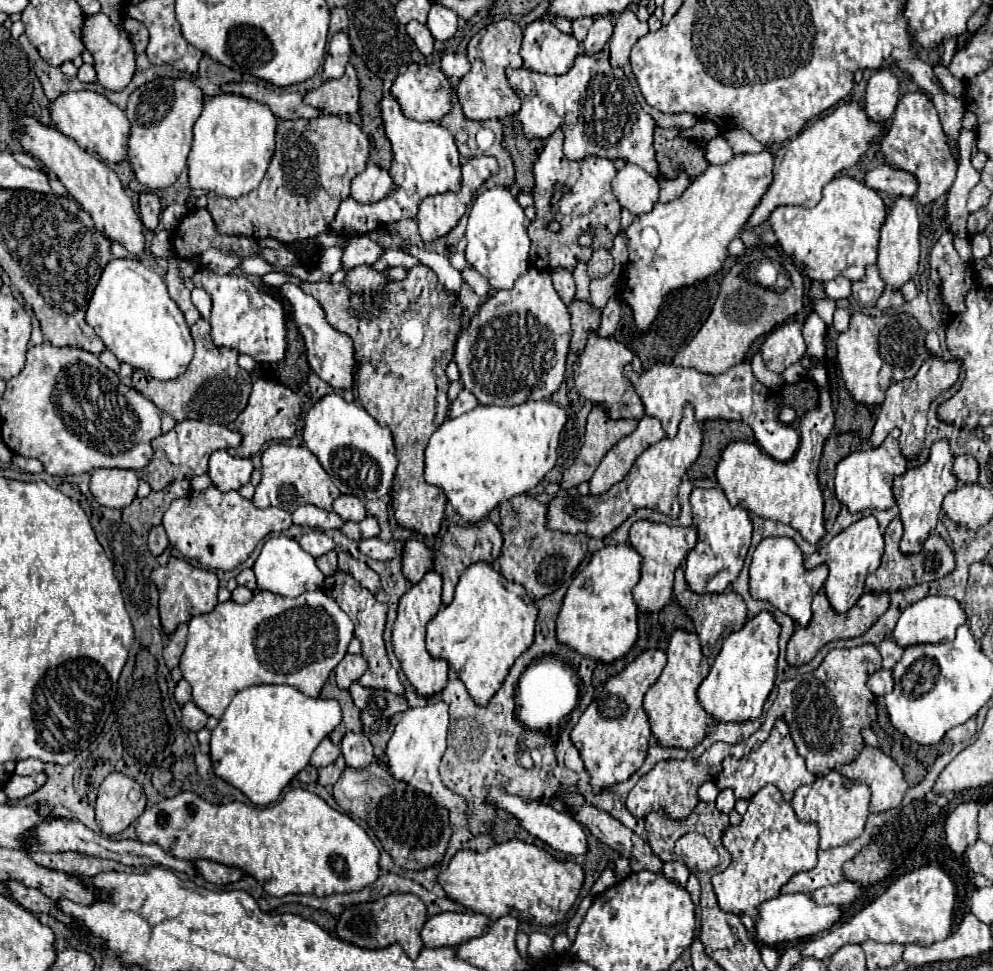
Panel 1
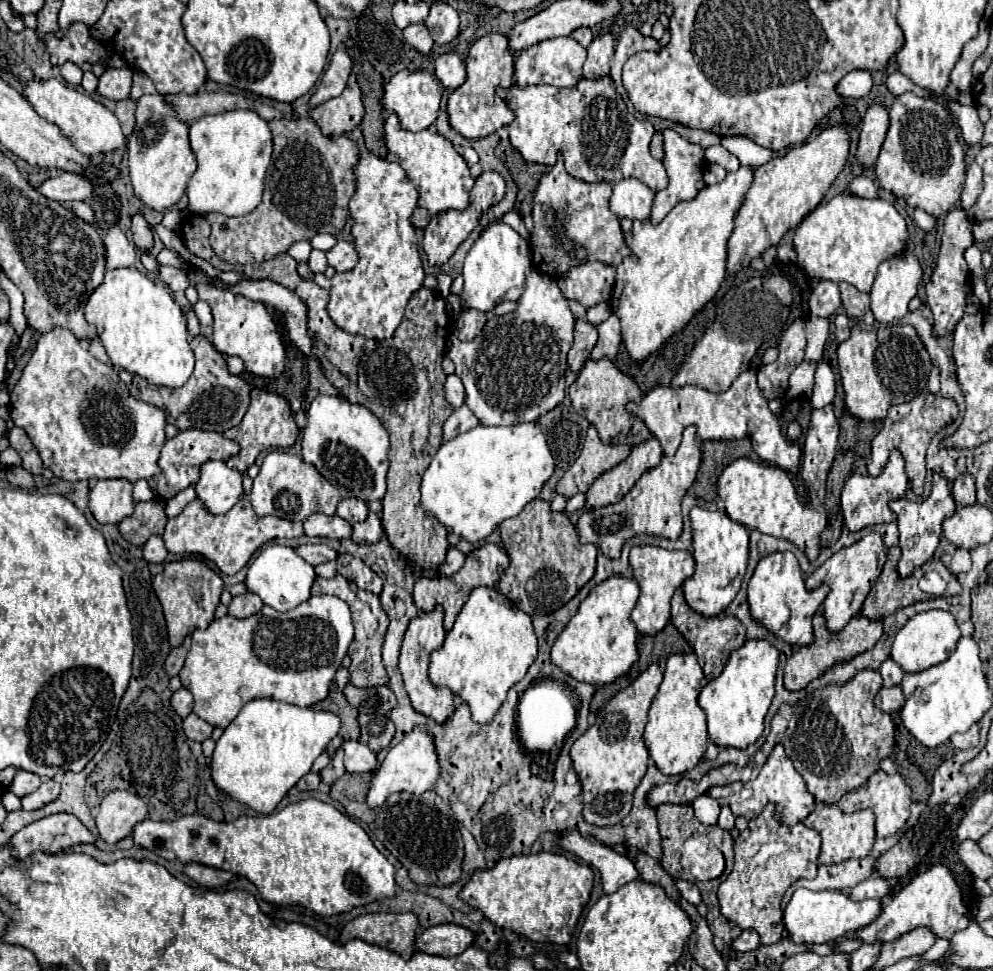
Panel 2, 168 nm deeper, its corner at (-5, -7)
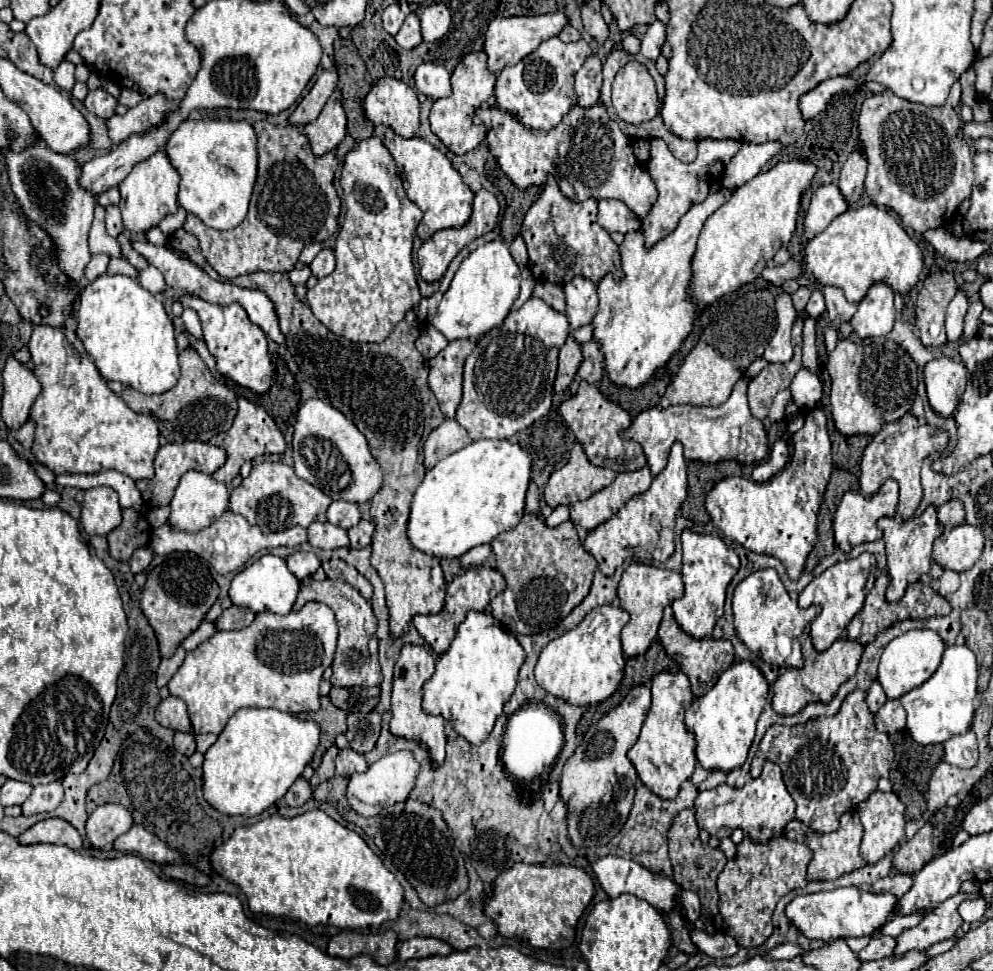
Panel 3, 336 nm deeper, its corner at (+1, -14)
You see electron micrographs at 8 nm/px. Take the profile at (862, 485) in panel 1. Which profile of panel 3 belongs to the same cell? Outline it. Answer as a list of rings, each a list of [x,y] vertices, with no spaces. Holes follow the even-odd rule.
[[[894,478],[886,480],[882,484],[882,488],[870,498],[866,498],[860,492],[846,492],[842,502],[838,504],[838,510],[834,516],[834,534],[836,534],[838,548],[842,548],[844,552],[850,552],[860,542],[870,542],[870,540],[882,538],[882,530],[876,526],[876,522],[882,516],[894,516],[896,508],[898,508],[898,482]]]

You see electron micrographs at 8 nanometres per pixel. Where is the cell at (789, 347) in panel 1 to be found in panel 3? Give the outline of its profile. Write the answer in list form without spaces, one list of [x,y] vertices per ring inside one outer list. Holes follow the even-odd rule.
[[[798,318],[792,328],[792,344],[794,344],[794,358],[786,364],[768,364],[756,378],[748,384],[748,402],[750,410],[756,418],[764,420],[768,416],[770,404],[778,390],[788,388],[794,374],[802,368],[800,356],[802,356],[802,324],[804,320]]]

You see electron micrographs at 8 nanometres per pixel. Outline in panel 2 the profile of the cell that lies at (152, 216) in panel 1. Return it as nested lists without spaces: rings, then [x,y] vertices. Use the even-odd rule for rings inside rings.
[[[138,213],[132,217],[132,239],[136,243],[136,247],[142,251],[142,253],[148,253],[152,249],[152,231],[150,231],[150,225],[148,221]]]

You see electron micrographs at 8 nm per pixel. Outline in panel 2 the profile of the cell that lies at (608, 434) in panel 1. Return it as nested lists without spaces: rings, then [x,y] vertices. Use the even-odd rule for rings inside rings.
[[[594,427],[588,429],[580,457],[568,467],[556,485],[556,493],[566,499],[576,493],[586,493],[588,487],[608,469],[622,463],[630,453],[628,445],[604,445]]]

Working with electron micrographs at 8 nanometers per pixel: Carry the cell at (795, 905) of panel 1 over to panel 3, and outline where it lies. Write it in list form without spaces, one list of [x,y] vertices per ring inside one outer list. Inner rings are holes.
[[[836,888],[832,892],[816,892],[816,894],[802,894],[796,896],[786,906],[786,918],[798,932],[810,940],[836,940],[848,936],[868,936],[876,932],[894,912],[896,898],[892,894],[872,894],[866,890],[850,888]]]

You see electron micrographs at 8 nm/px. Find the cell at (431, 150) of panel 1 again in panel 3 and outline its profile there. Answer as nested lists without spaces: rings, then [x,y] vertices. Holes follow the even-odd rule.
[[[386,128],[384,134],[384,146],[390,150],[392,158],[396,160],[400,178],[404,182],[404,190],[408,198],[424,212],[424,218],[420,220],[416,234],[422,240],[428,240],[436,230],[442,228],[460,228],[468,222],[472,212],[472,190],[462,182],[458,170],[452,168],[452,162],[430,142],[414,136],[414,138],[402,138],[392,128]]]

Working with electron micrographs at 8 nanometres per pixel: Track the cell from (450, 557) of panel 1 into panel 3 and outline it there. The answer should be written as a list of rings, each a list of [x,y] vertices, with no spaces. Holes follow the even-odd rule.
[[[476,566],[476,568],[468,568],[466,572],[462,572],[460,576],[456,576],[448,588],[446,588],[446,602],[444,602],[444,608],[442,612],[438,614],[418,614],[414,616],[414,626],[416,630],[420,632],[420,636],[426,640],[426,644],[430,644],[430,648],[436,652],[436,654],[442,654],[448,650],[456,630],[458,630],[458,624],[464,620],[466,612],[468,610],[484,610],[490,602],[490,598],[494,594],[498,594],[500,590],[504,590],[506,582],[502,578],[502,574],[496,570],[496,568],[486,568],[486,566]]]

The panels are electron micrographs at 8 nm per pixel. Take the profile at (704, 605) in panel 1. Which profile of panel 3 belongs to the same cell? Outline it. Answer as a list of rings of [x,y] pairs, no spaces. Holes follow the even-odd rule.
[[[670,606],[664,608],[664,618],[662,618],[662,624],[660,624],[660,630],[658,630],[658,638],[666,650],[666,654],[670,658],[674,658],[682,672],[688,676],[690,684],[692,684],[692,692],[694,696],[704,696],[718,680],[718,676],[734,662],[734,646],[730,640],[726,638],[720,638],[720,640],[714,640],[714,638],[692,638],[690,634],[686,634],[680,624],[676,622],[674,618],[674,612]]]

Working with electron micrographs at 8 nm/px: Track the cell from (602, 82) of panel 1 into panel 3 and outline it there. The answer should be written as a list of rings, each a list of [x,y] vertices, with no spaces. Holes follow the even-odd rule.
[[[598,102],[594,108],[578,108],[578,104],[574,104],[564,120],[546,132],[526,128],[512,112],[498,106],[486,110],[478,108],[474,122],[490,126],[486,134],[490,152],[520,190],[526,190],[532,184],[544,184],[546,174],[554,172],[556,168],[558,186],[570,200],[582,202],[588,198],[618,198],[632,208],[638,218],[644,218],[658,198],[658,188],[652,176],[636,162],[630,138],[622,134],[620,126],[612,118],[608,118],[602,102]],[[576,132],[578,140],[574,140]]]

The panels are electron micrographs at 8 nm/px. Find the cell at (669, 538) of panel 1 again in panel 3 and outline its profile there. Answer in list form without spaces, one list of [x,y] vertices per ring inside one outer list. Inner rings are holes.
[[[632,562],[618,584],[618,598],[622,600],[620,606],[630,612],[630,622],[622,628],[622,650],[626,656],[640,656],[648,650],[652,640],[658,634],[658,626],[662,620],[664,606],[672,604],[672,600],[680,598],[684,594],[682,574],[668,568],[656,568],[648,564],[636,564]]]

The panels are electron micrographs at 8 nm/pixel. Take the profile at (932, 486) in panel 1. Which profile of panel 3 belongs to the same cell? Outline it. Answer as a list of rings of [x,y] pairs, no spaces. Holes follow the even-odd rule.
[[[928,506],[920,516],[908,520],[896,520],[896,516],[884,516],[882,520],[878,520],[878,526],[884,532],[882,538],[886,542],[886,556],[888,556],[890,584],[886,590],[886,598],[896,602],[904,596],[904,590],[910,582],[916,582],[922,574],[928,574],[932,564],[932,542],[936,536],[942,534],[944,526],[938,522],[934,506]]]

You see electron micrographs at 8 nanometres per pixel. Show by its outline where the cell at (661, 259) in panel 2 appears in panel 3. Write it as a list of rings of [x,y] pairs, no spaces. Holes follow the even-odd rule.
[[[722,188],[714,194],[708,194],[706,200],[694,204],[678,222],[676,230],[664,236],[660,242],[654,246],[644,244],[642,232],[630,232],[624,236],[624,242],[620,244],[620,254],[622,254],[622,270],[624,278],[622,282],[610,282],[610,274],[598,284],[598,296],[600,296],[600,308],[598,314],[594,316],[594,338],[602,342],[602,352],[606,358],[606,372],[614,384],[628,386],[628,388],[638,388],[646,384],[656,368],[664,366],[670,356],[682,346],[684,338],[692,330],[694,318],[700,312],[700,306],[692,302],[688,296],[688,286],[692,282],[692,258],[696,252],[696,242],[702,232],[702,224],[726,202],[730,200],[732,192],[728,188]]]

